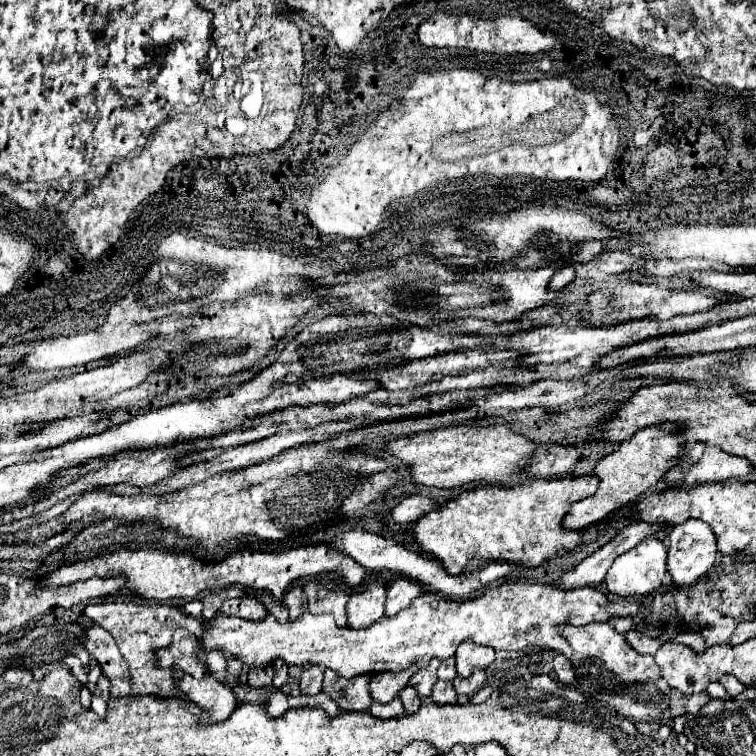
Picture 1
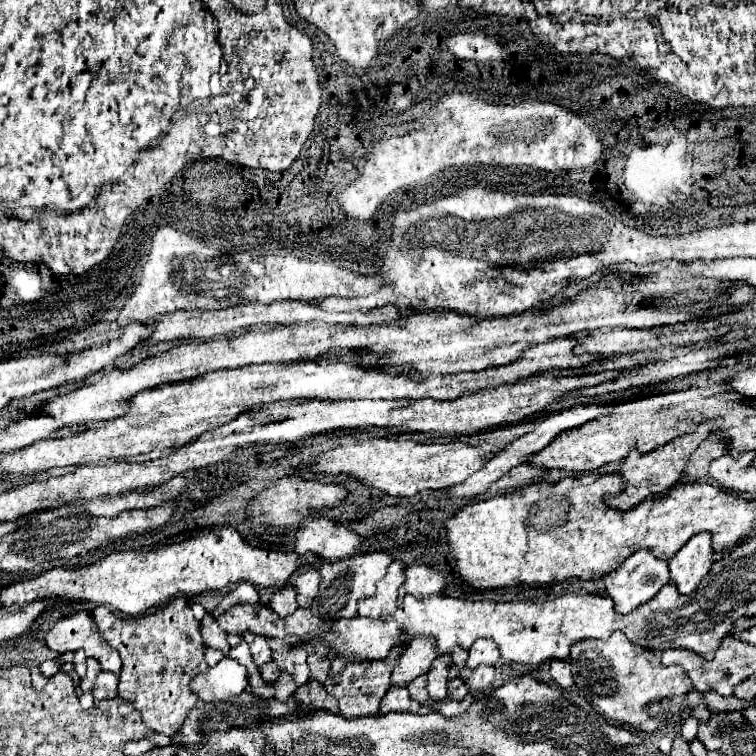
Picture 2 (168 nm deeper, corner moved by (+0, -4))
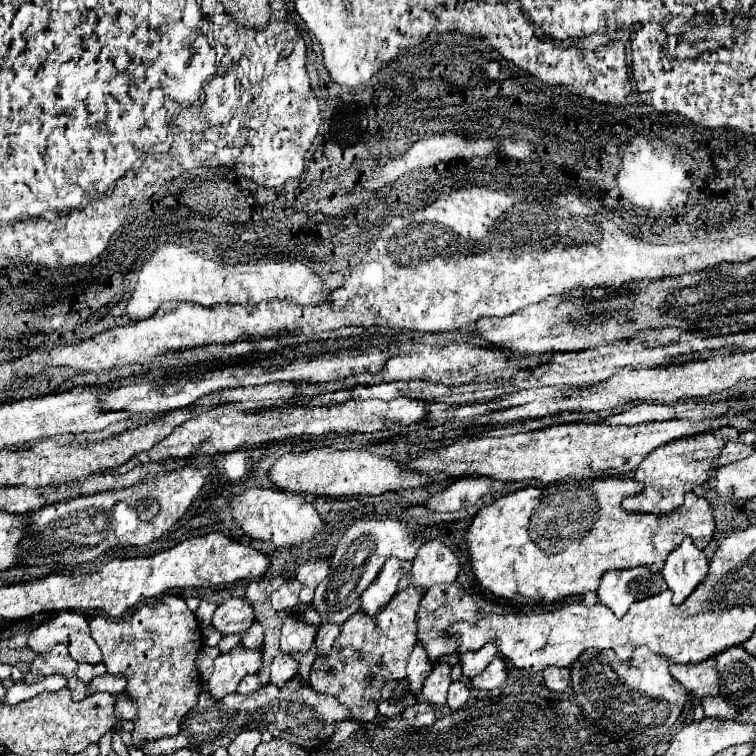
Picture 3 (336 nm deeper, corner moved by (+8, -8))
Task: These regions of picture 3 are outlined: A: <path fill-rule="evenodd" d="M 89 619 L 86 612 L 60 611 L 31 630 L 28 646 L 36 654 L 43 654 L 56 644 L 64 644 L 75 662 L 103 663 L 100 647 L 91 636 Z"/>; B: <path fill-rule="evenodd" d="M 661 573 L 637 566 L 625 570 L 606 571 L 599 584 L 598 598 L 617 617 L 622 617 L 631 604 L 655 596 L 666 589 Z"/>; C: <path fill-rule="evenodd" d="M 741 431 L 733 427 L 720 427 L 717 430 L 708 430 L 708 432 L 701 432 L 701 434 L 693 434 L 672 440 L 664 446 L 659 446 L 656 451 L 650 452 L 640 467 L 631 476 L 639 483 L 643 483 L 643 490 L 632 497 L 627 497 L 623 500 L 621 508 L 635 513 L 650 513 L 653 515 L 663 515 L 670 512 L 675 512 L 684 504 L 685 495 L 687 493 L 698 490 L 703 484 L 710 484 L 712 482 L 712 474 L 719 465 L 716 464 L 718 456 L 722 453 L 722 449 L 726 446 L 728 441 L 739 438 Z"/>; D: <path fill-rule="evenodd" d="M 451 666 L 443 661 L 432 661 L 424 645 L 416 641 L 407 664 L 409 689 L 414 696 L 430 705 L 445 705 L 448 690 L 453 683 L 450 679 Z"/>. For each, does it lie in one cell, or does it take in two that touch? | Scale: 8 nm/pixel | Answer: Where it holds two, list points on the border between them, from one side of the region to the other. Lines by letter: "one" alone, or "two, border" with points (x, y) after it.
A: one
B: one
C: one
D: two, border (437, 661), (423, 680), (420, 689), (421, 697)

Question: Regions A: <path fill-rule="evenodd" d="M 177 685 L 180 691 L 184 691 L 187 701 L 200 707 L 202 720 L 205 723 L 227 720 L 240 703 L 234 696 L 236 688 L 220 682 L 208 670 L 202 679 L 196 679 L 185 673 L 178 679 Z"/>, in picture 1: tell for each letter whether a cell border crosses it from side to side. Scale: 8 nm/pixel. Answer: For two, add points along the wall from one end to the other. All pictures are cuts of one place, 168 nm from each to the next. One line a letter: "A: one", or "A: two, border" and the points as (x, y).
A: one

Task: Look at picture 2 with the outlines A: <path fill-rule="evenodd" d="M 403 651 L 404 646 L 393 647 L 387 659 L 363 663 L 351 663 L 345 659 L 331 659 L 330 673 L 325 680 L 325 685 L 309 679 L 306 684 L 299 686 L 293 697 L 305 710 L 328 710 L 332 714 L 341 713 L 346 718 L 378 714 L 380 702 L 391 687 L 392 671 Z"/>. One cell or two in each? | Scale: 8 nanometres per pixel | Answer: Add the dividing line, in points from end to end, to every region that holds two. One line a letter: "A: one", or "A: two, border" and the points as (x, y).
A: two, border (325, 685), (324, 688), (338, 704), (339, 712)

